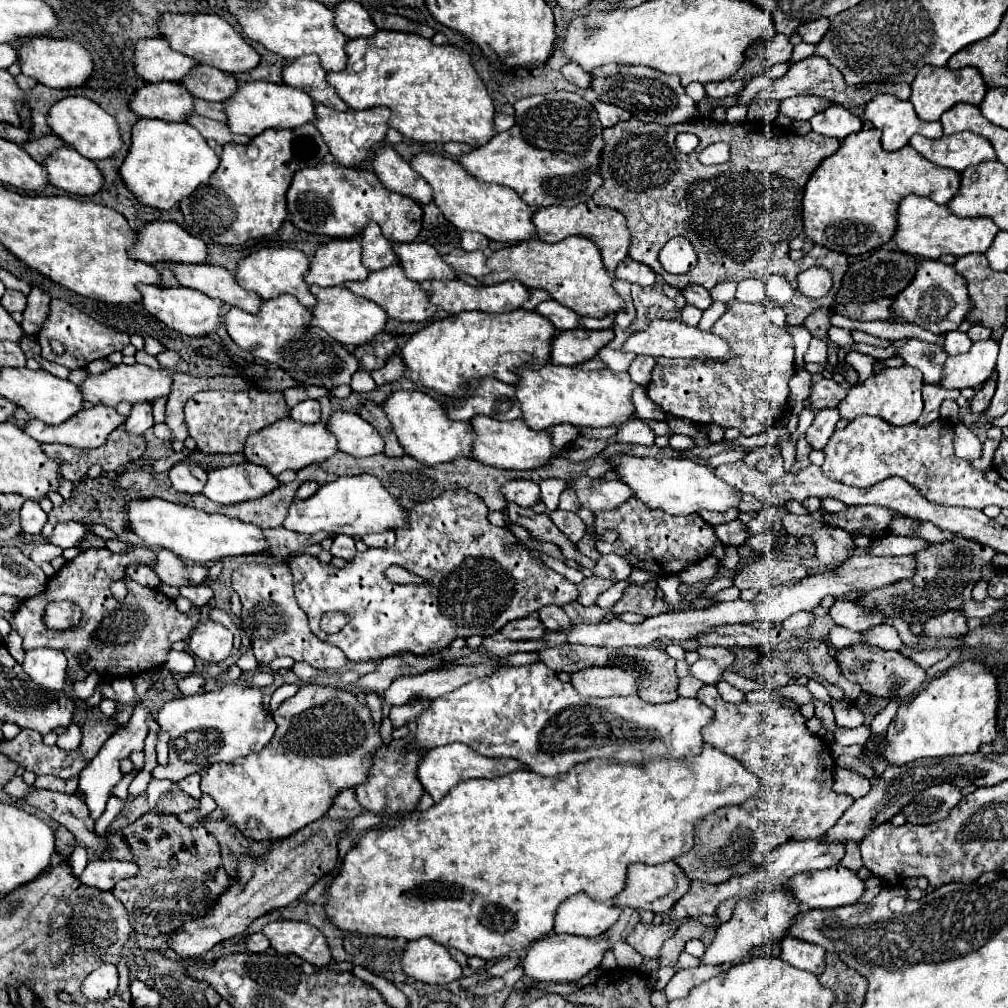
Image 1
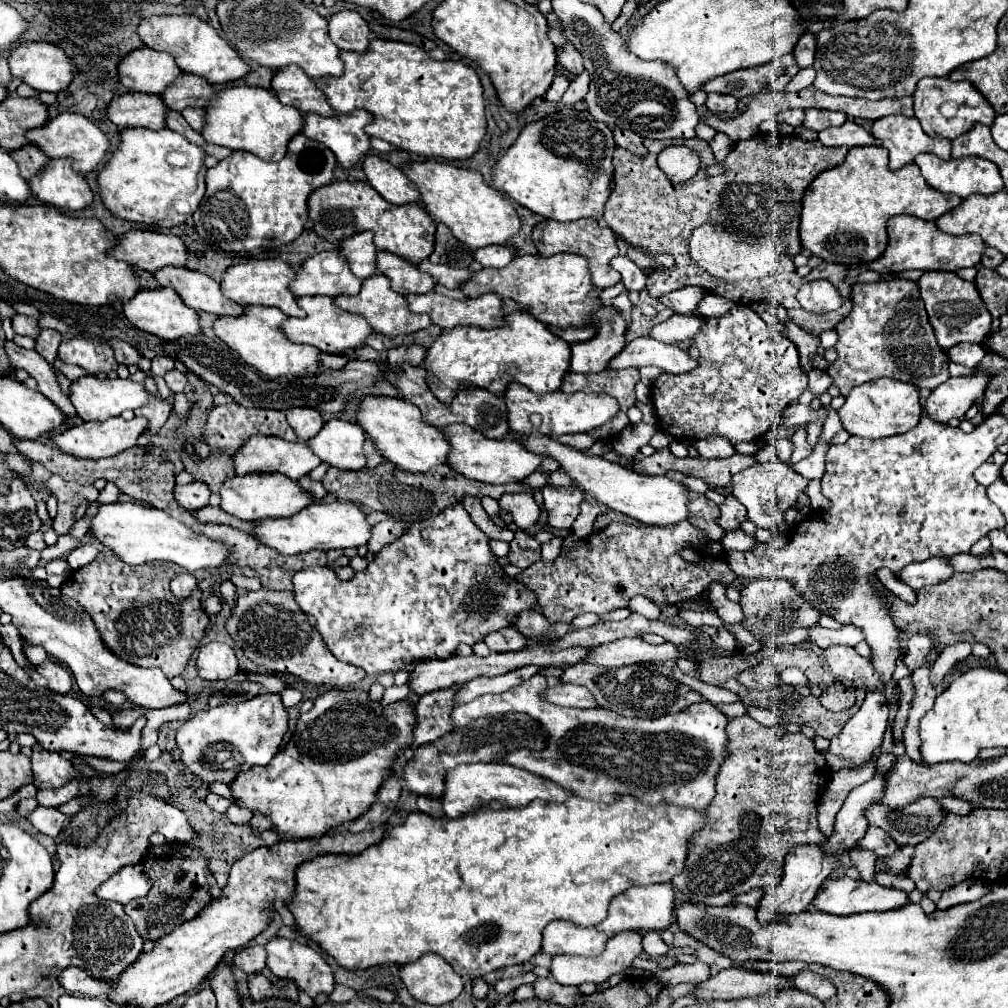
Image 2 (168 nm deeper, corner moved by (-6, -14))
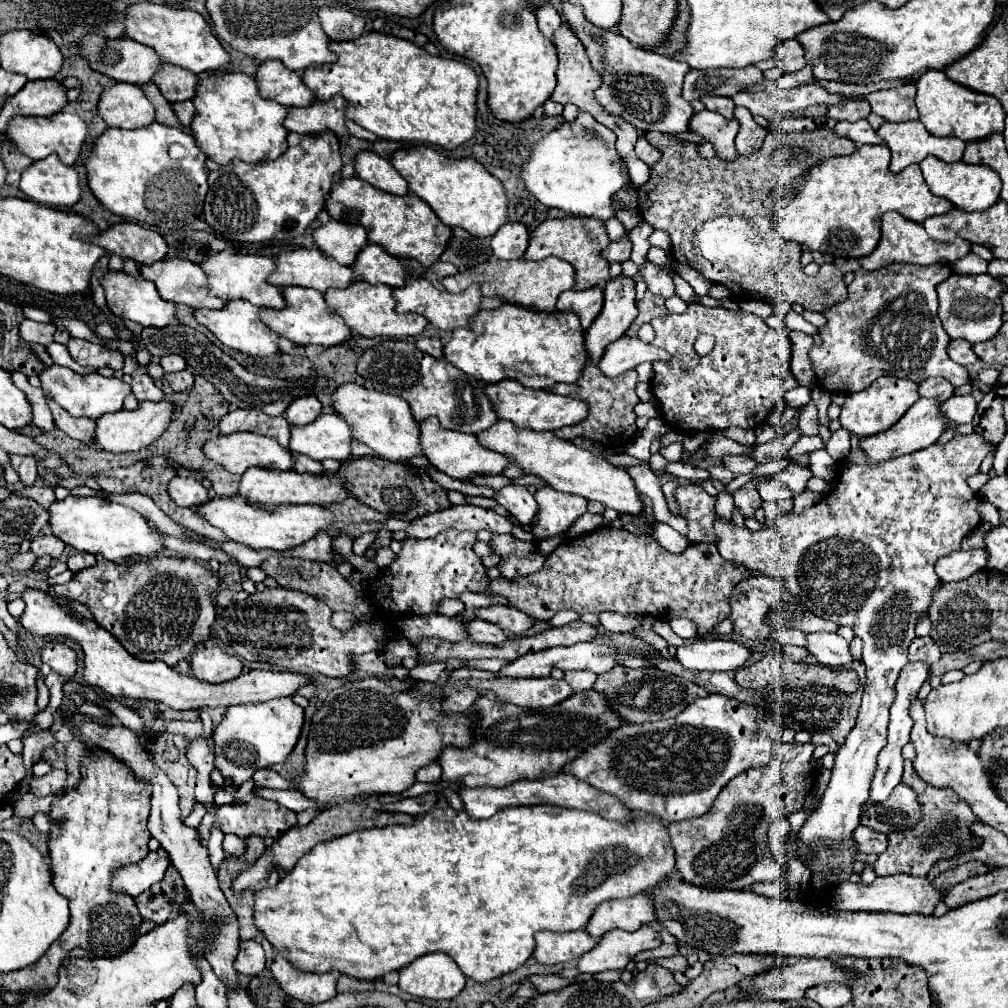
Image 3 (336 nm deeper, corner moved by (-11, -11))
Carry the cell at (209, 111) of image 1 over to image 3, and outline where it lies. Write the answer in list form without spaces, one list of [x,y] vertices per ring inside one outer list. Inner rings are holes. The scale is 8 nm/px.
[[[180,102],[180,104],[172,104],[174,106],[174,112],[176,112],[176,116],[180,118],[180,122],[184,124],[184,126],[190,126],[192,124],[192,120],[194,120],[194,102]]]

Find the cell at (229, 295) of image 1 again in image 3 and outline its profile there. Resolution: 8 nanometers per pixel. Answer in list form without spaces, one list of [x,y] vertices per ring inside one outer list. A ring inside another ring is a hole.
[[[164,258],[150,266],[140,266],[142,276],[152,280],[164,300],[176,304],[186,304],[192,308],[224,308],[226,302],[212,296],[204,270],[190,262],[178,258]]]

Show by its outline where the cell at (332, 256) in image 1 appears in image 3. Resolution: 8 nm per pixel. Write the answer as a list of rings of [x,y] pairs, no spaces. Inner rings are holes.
[[[298,248],[282,252],[276,258],[276,272],[270,282],[278,288],[302,286],[326,292],[328,288],[348,288],[354,280],[350,266],[338,264],[332,256],[318,248]]]

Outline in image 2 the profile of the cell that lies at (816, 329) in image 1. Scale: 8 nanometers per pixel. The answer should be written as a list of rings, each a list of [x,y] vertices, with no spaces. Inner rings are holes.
[[[787,319],[787,323],[785,323],[785,331],[787,331],[787,337],[795,343],[795,347],[799,351],[799,363],[801,363],[803,371],[811,369],[811,361],[813,361],[813,357],[817,353],[819,339],[807,335],[801,327],[797,327],[795,323],[791,323],[791,319]]]

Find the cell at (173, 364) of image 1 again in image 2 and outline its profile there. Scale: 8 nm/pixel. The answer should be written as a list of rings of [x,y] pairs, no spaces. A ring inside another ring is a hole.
[[[173,369],[173,371],[169,371],[169,373],[165,375],[165,381],[167,381],[167,387],[169,387],[173,393],[179,393],[179,391],[183,391],[183,387],[185,387],[185,383],[187,383],[187,377],[185,377],[185,373]]]

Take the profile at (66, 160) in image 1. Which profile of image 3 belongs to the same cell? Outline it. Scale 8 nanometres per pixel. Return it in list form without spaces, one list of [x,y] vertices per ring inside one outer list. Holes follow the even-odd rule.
[[[56,154],[26,168],[20,178],[20,190],[34,202],[48,206],[74,206],[82,196],[78,172],[62,164]]]

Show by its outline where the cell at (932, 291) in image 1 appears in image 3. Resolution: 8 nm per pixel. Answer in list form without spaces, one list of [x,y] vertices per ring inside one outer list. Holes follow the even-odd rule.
[[[952,274],[944,282],[936,286],[938,290],[938,316],[942,320],[944,330],[948,336],[964,338],[972,344],[986,342],[1002,326],[1002,308],[1000,308],[1000,292],[1004,292],[1004,284],[992,278],[990,274],[978,274],[978,276],[960,276]]]

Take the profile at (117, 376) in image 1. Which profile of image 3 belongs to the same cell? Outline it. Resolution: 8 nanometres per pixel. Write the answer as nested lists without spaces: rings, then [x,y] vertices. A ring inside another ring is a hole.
[[[56,364],[42,370],[40,380],[42,380],[42,390],[46,390],[48,396],[52,396],[52,400],[56,400],[64,410],[68,410],[76,418],[86,416],[86,418],[96,420],[104,414],[120,412],[124,406],[124,398],[128,394],[132,394],[132,386],[118,380],[118,378],[104,378],[100,374],[80,376],[74,370],[64,368],[64,366],[56,366]]]

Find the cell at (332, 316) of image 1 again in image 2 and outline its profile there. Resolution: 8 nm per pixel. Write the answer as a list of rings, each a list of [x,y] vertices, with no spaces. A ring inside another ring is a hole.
[[[299,297],[297,303],[307,313],[307,317],[305,319],[289,317],[287,321],[283,321],[283,327],[279,327],[279,331],[283,331],[283,335],[287,335],[291,341],[313,345],[323,353],[343,353],[347,349],[365,345],[365,339],[369,337],[371,327],[361,315],[351,315],[335,307],[331,297]]]

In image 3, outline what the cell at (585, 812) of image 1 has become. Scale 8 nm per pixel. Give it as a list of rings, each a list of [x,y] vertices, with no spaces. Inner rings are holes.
[[[514,806],[508,810],[496,812],[496,816],[486,820],[472,820],[466,812],[456,812],[452,808],[434,808],[410,826],[372,828],[372,830],[354,832],[314,846],[308,854],[304,854],[296,862],[292,872],[288,872],[288,876],[284,876],[274,888],[264,888],[256,892],[254,920],[256,920],[256,926],[262,930],[262,934],[268,938],[268,942],[278,950],[284,950],[288,960],[296,964],[296,968],[306,972],[336,970],[352,978],[372,980],[372,978],[382,978],[390,970],[400,970],[408,966],[418,956],[424,956],[430,952],[444,952],[454,958],[454,962],[460,966],[464,976],[476,982],[488,982],[496,976],[518,970],[532,956],[536,948],[534,934],[538,930],[544,930],[544,928],[556,930],[556,932],[582,930],[586,928],[590,916],[602,902],[612,898],[630,898],[636,892],[654,888],[666,878],[670,878],[674,870],[676,870],[676,858],[674,858],[674,848],[670,844],[668,828],[662,824],[658,816],[648,812],[636,812],[634,818],[624,824],[616,820],[606,820],[602,816],[596,816],[594,812],[572,810],[562,806]]]

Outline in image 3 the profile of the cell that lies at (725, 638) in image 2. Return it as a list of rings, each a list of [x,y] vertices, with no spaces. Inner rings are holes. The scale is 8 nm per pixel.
[[[598,528],[590,534],[564,540],[548,558],[540,572],[520,576],[516,580],[496,578],[492,580],[492,592],[506,596],[508,602],[536,620],[550,620],[556,612],[572,608],[584,612],[614,610],[620,614],[652,614],[654,618],[686,616],[698,624],[698,634],[710,634],[714,626],[730,616],[730,596],[738,582],[748,578],[750,572],[744,566],[726,561],[720,556],[715,544],[690,544],[684,554],[670,554],[650,536],[636,536],[624,528]]]

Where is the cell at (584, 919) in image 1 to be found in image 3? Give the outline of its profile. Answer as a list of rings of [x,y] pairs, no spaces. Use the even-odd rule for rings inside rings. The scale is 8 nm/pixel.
[[[586,930],[576,932],[536,932],[534,958],[540,964],[562,964],[578,960],[582,954],[590,952],[598,944]]]

